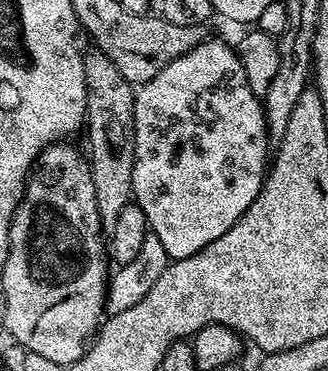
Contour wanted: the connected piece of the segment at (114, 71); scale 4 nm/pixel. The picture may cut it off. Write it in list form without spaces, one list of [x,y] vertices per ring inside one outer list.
[[[91,49],[83,55],[85,85],[85,133],[89,135],[87,160],[91,179],[95,183],[95,207],[99,211],[99,223],[102,234],[115,231],[115,222],[119,219],[123,207],[133,201],[133,168],[135,167],[135,131],[134,131],[134,86],[123,79],[118,68],[98,49]]]

